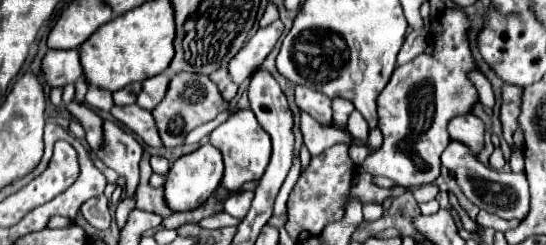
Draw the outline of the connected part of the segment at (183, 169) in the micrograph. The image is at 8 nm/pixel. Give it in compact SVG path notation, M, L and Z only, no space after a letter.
M210 143L202 145L200 149L188 153L188 155L182 155L178 161L174 161L174 165L170 167L170 171L166 175L164 199L166 199L168 209L172 213L182 213L182 211L192 211L192 209L200 207L214 193L214 189L220 185L222 171L224 171L222 155Z

